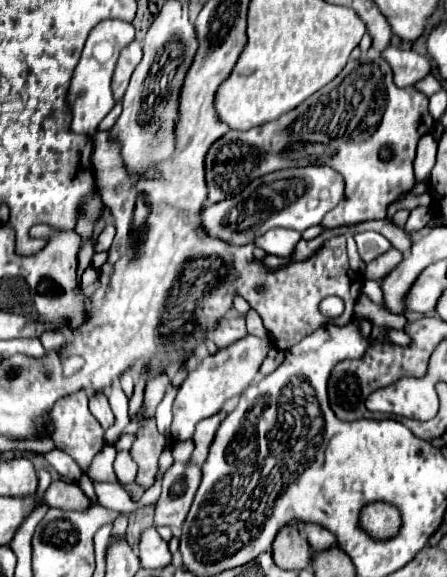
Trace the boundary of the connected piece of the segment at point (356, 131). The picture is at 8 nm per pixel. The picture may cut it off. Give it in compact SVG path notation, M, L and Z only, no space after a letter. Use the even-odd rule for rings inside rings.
M366 57L366 65L364 61L348 61L330 85L324 85L324 89L308 97L298 109L278 117L278 121L270 121L270 125L260 125L246 133L228 131L210 147L206 155L208 203L234 197L242 193L252 179L272 171L302 165L330 165L346 177L346 197L324 217L322 225L334 229L368 219L384 219L388 205L408 193L416 183L414 155L424 107L428 107L428 99L422 93L412 87L400 89L394 85L390 67L382 57ZM382 145L394 149L388 161L380 157Z

